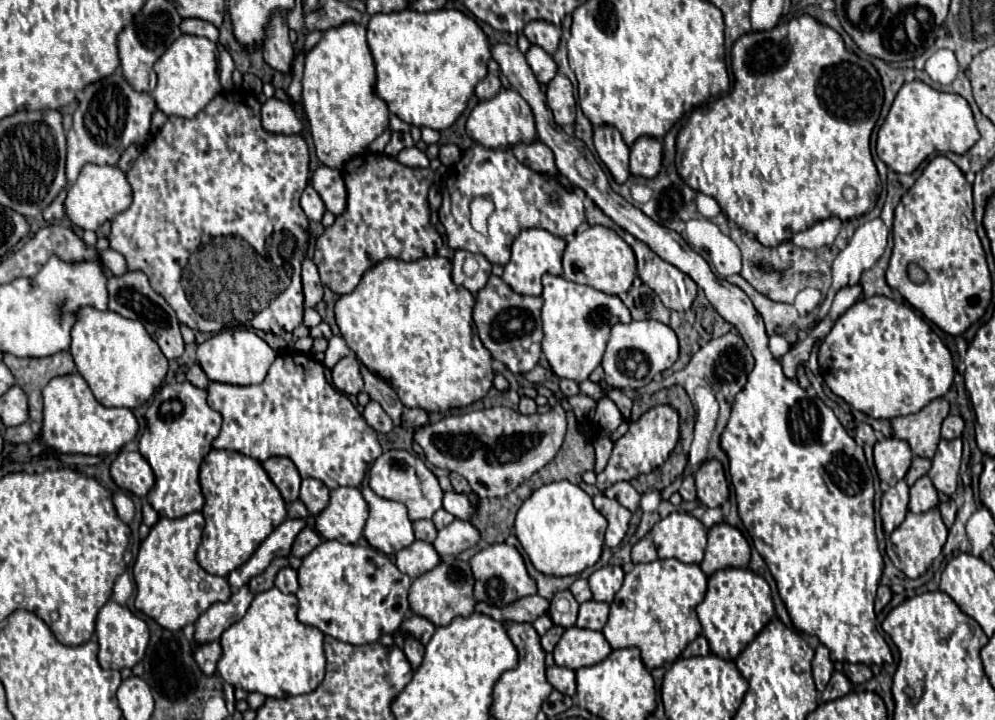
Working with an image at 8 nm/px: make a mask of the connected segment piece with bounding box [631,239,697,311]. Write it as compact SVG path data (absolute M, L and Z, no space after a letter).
M633 241L637 257L637 273L645 285L649 285L671 311L687 311L697 295L697 285L681 273L675 265L657 257L643 241Z

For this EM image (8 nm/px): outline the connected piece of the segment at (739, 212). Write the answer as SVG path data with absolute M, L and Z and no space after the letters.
M803 15L803 17L791 19L787 23L781 23L781 25L773 27L771 31L747 33L747 35L739 37L733 45L733 51L731 51L731 69L733 69L733 77L735 77L733 93L729 93L727 97L711 99L711 101L699 105L691 113L691 117L687 119L687 123L681 127L681 131L677 135L675 165L677 165L679 177L693 191L711 195L719 203L719 207L721 207L723 215L727 215L727 219L735 221L741 231L751 233L755 239L759 239L759 243L763 243L767 247L775 247L783 241L789 241L795 233L809 229L817 221L823 221L823 219L829 219L829 217L849 221L853 217L869 213L875 207L877 197L881 193L879 173L877 173L877 167L873 163L871 149L869 149L871 131L873 131L873 127L879 119L879 111L881 111L881 105L883 105L883 85L881 85L881 77L879 77L877 69L869 61L865 61L865 59L857 57L855 53L847 51L841 35L837 31L833 31L831 27L815 21L809 15Z

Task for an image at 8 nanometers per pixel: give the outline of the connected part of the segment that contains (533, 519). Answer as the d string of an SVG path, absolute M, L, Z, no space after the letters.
M557 481L539 487L519 507L515 519L515 535L537 571L545 575L577 575L593 567L603 549L603 535L607 529L605 517L593 507L591 497L569 481Z

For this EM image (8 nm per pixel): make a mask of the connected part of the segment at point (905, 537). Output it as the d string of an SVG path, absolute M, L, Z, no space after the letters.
M933 507L931 511L925 511L925 513L911 513L909 511L905 521L889 537L886 544L886 553L899 571L903 571L909 579L917 579L939 557L939 553L945 545L945 539L947 539L947 527L941 521L941 515L939 515L937 507Z

